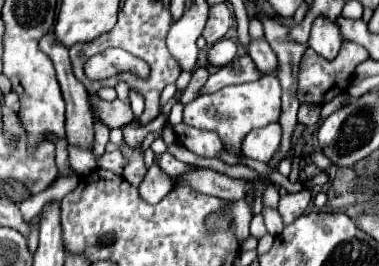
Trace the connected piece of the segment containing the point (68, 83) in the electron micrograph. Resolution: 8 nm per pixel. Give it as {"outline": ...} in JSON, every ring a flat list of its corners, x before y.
{"outline":[[48,33,40,39,40,49,52,59,58,75,58,83,62,87,62,95,66,101,66,137,68,143,80,145,82,149,88,149,94,145,94,133,92,133,92,111,88,101,86,87,74,77,68,47,60,47,56,43,56,35]]}

